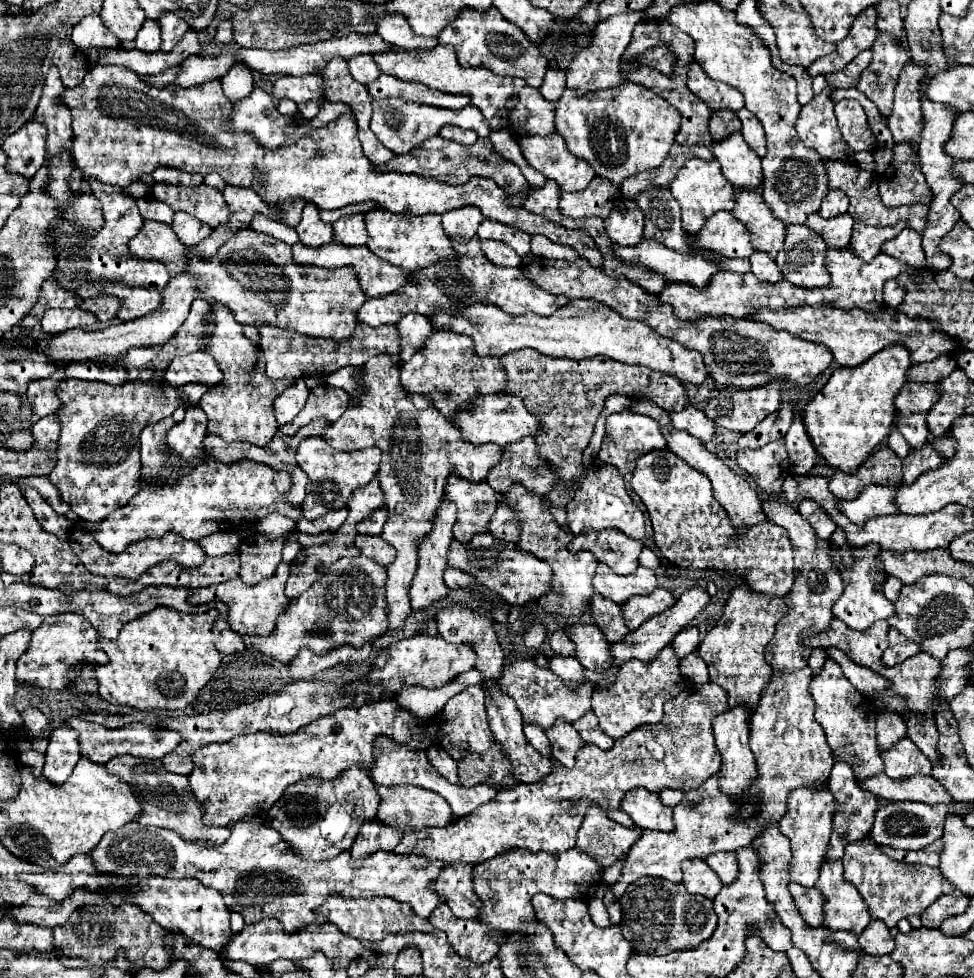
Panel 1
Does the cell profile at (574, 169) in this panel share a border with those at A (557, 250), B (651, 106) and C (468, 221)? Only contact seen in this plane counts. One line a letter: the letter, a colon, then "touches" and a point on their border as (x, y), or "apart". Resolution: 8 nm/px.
A: apart
B: touches (573, 153)
C: apart

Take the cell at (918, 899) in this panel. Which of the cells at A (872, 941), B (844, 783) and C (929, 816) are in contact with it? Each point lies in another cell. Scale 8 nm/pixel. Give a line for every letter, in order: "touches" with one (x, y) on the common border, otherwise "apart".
A: touches (883, 922)
B: touches (850, 843)
C: touches (873, 840)

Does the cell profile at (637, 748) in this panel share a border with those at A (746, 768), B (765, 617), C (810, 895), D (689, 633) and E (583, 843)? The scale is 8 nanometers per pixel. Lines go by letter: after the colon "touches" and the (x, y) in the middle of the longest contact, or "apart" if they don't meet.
A: touches (714, 738)
B: touches (723, 690)
C: apart
D: apart
E: touches (583, 819)

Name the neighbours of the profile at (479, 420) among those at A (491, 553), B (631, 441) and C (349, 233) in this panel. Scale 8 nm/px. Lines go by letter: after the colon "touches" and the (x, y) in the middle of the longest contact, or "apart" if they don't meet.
A: apart
B: apart
C: apart

